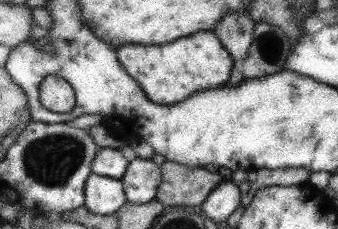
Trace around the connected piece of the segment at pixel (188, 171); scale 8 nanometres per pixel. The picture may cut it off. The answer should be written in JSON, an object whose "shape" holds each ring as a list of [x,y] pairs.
{"shape":[[[166,160],[161,165],[162,184],[157,188],[156,200],[166,206],[201,206],[206,197],[224,181],[219,172],[188,167]]]}

